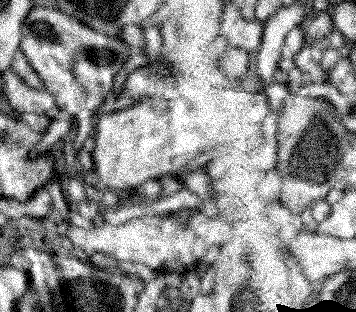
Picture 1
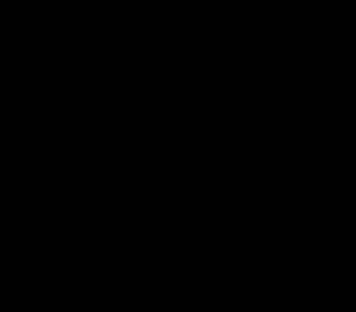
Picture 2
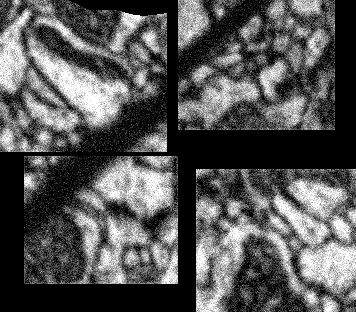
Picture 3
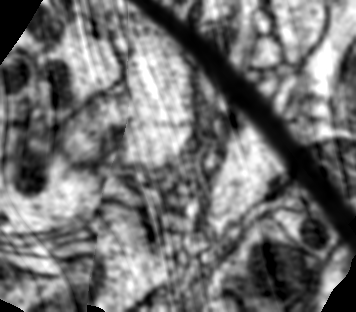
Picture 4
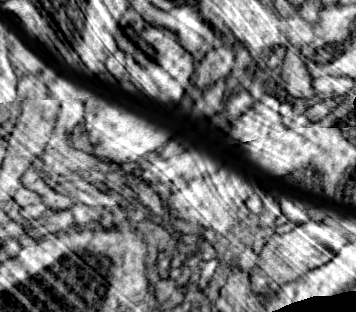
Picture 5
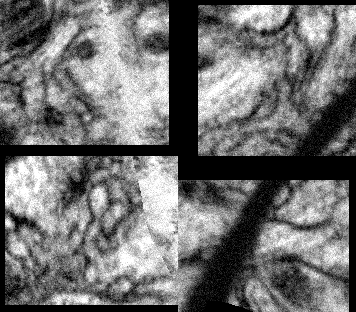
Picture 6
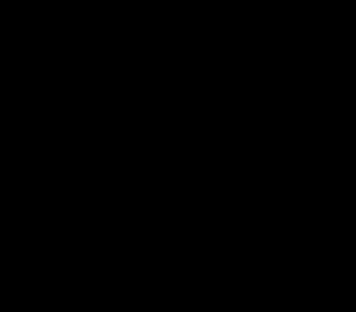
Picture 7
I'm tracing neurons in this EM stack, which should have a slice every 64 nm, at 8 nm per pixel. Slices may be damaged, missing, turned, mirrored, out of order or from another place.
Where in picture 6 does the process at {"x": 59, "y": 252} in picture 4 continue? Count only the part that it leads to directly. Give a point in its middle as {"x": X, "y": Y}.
{"x": 72, "y": 124}

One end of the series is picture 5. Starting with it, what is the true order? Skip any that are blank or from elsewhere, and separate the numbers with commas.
5, 3, 1, 6, 4

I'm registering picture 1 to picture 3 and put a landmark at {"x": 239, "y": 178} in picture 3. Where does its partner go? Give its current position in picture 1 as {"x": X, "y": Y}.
{"x": 267, "y": 168}

